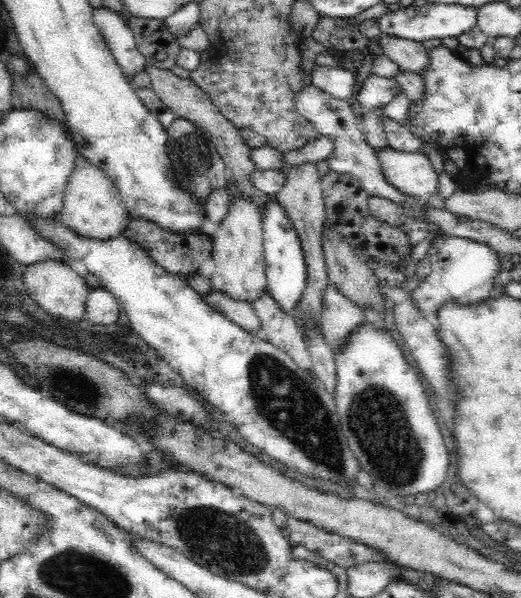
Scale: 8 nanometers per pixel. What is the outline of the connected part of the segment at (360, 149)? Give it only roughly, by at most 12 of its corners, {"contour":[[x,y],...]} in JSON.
{"contour":[[317,86],[297,94],[297,112],[335,142],[331,172],[355,176],[411,220],[425,200],[401,194],[381,174],[349,102]]}

